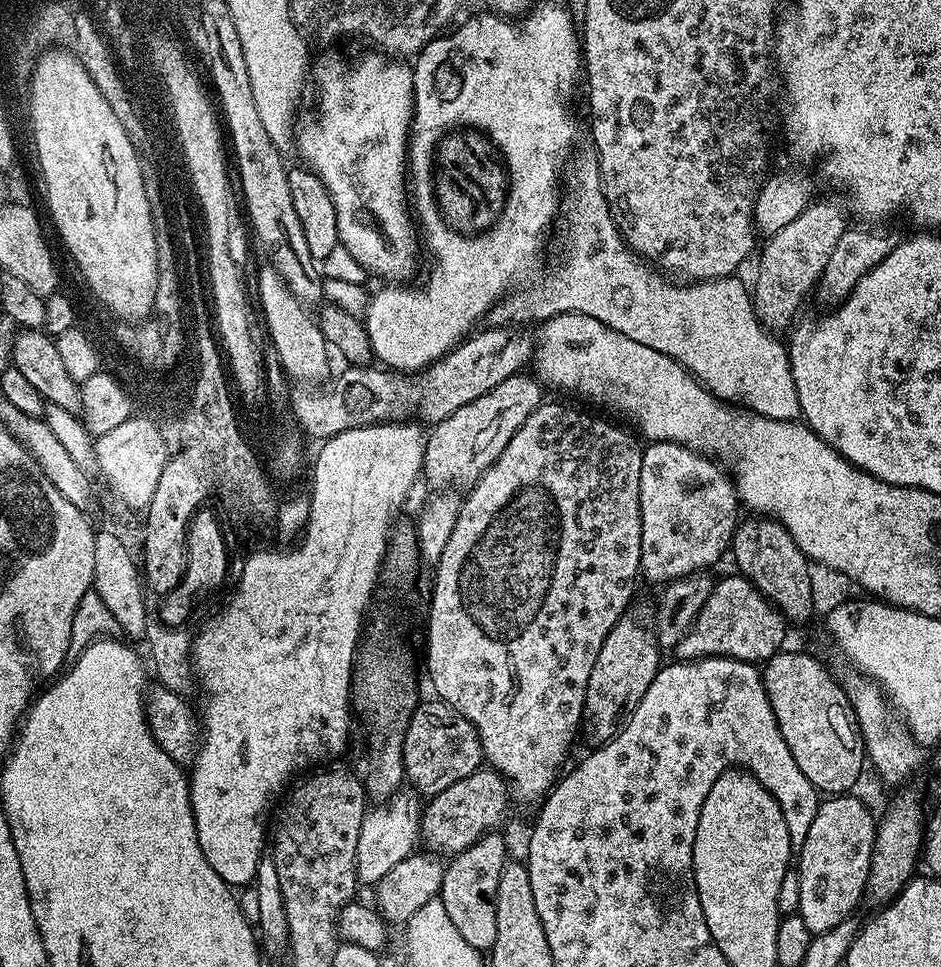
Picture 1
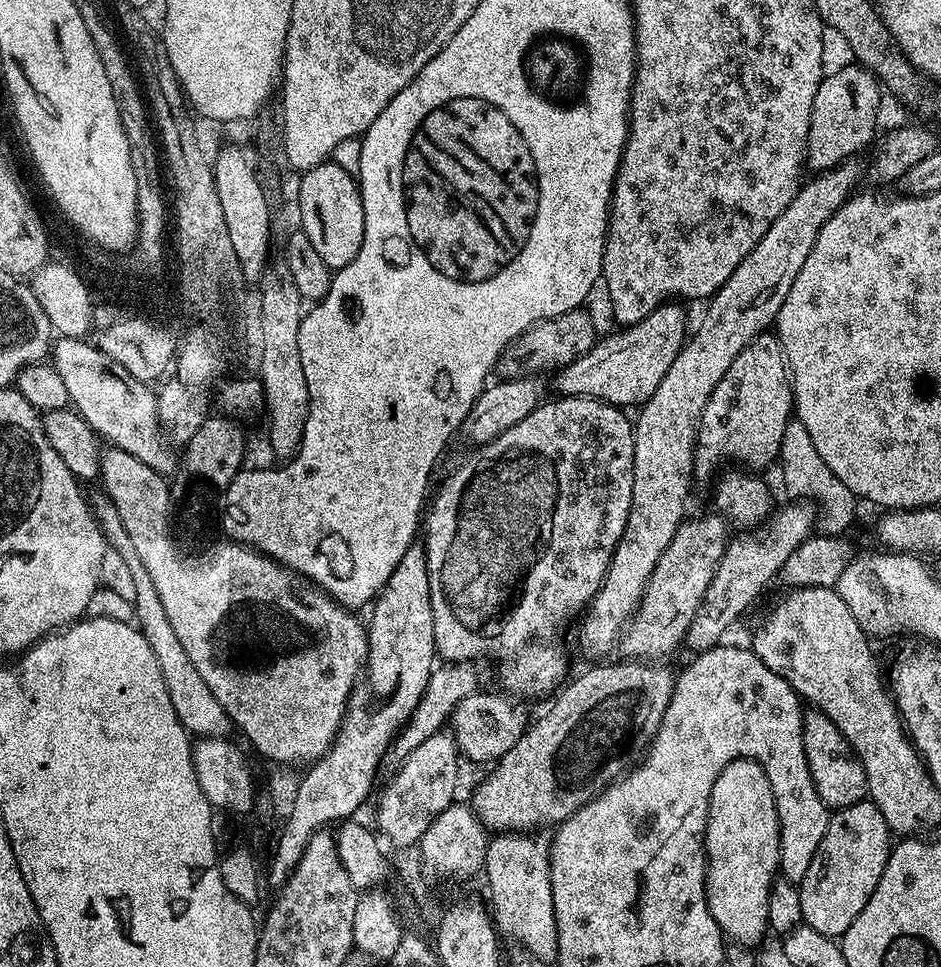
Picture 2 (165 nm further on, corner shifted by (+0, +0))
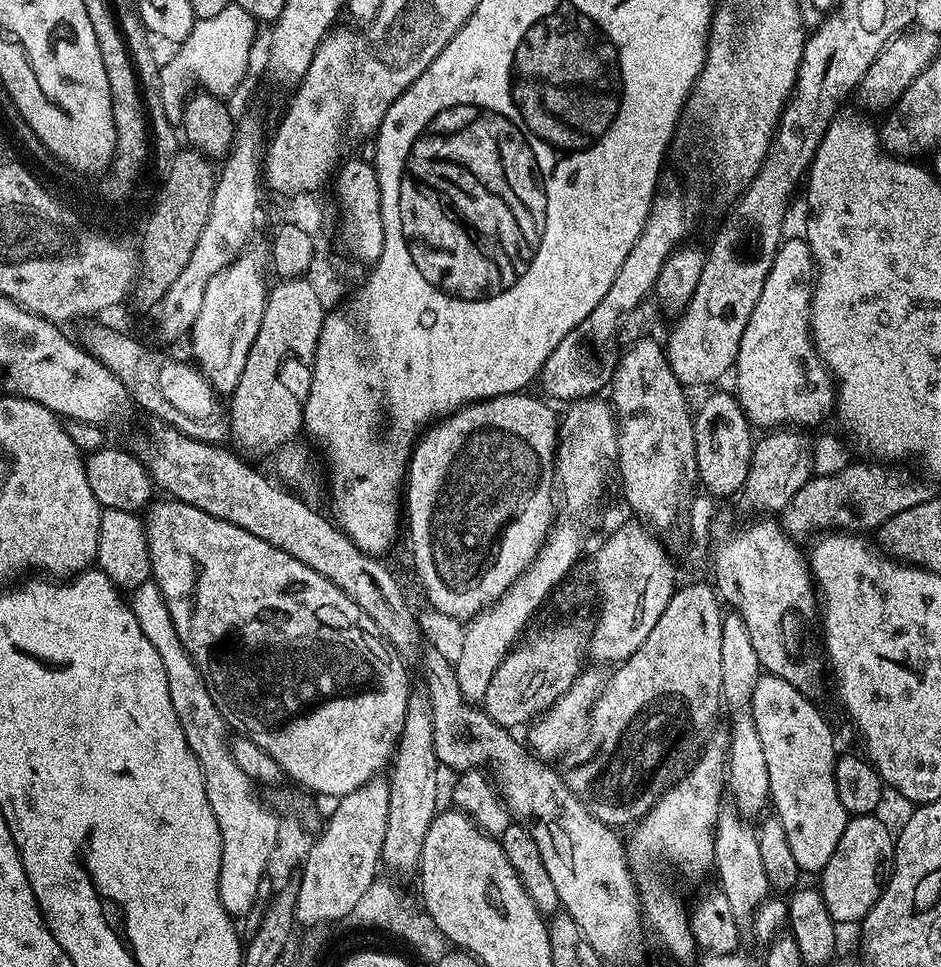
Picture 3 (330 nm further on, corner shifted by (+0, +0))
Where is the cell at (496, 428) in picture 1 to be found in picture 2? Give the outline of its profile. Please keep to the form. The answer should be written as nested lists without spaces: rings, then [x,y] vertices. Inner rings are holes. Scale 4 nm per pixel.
[[[665,302],[656,307],[642,322],[627,325],[620,332],[609,336],[601,335],[588,352],[561,367],[556,372],[556,388],[561,397],[589,396],[603,404],[639,406],[645,404],[658,390],[658,382],[666,378],[674,358],[684,349],[686,337],[690,332],[688,320],[676,302]],[[677,304],[677,305],[676,305]],[[685,335],[685,336],[684,336]]]

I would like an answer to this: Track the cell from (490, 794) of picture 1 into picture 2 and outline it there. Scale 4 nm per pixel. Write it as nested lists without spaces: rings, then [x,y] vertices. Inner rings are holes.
[[[631,658],[623,662],[625,664],[597,663],[600,664],[597,668],[586,669],[573,684],[565,683],[555,697],[557,700],[537,720],[535,717],[522,738],[518,738],[518,742],[491,765],[492,773],[473,790],[470,799],[472,811],[485,828],[496,834],[528,834],[539,824],[559,826],[567,816],[586,806],[586,802],[603,792],[613,780],[620,779],[638,758],[645,755],[672,697],[676,676],[660,662],[651,664]],[[594,722],[596,726],[602,726],[602,732],[588,732]],[[572,726],[576,736],[574,756],[568,742]],[[558,744],[564,754],[564,762],[560,764],[572,766],[560,766],[560,778],[556,780],[554,756]]]

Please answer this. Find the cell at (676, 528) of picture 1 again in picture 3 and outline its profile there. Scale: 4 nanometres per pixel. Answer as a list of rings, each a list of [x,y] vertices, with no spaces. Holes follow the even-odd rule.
[[[785,239],[774,254],[774,262],[762,286],[758,306],[754,306],[754,314],[750,314],[750,322],[746,322],[746,330],[742,330],[742,342],[734,365],[734,377],[736,376],[734,395],[748,423],[757,429],[760,427],[764,428],[760,430],[776,430],[781,426],[820,424],[827,418],[828,412],[830,416],[833,411],[836,390],[832,374],[824,367],[824,361],[816,352],[816,347],[812,345],[808,326],[813,283],[814,265],[807,239]]]

